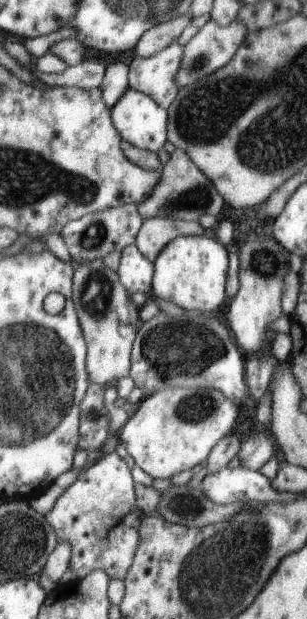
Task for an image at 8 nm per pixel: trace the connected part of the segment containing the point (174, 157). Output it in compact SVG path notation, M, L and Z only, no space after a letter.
M175 149L170 158L161 169L161 178L149 198L138 204L139 214L143 221L155 216L165 216L174 220L202 221L204 215L216 217L223 208L223 197L219 194L216 186L211 182L197 165L183 152Z

